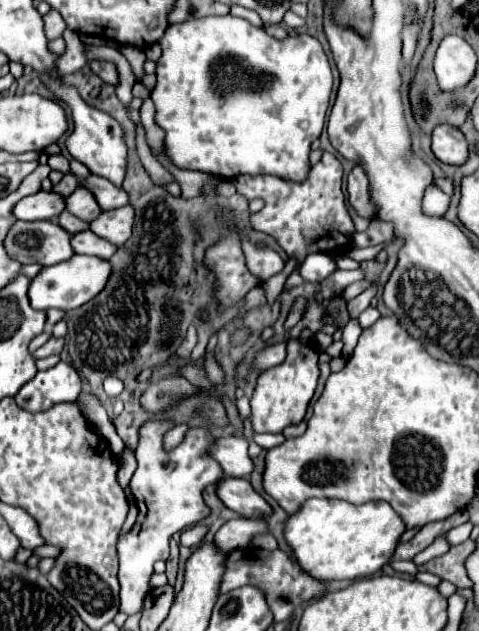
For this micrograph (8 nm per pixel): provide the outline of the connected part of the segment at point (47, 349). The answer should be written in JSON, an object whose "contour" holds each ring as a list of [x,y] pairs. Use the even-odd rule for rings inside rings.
{"contour":[[[49,337],[49,341],[41,347],[41,349],[37,349],[35,353],[33,353],[33,357],[35,359],[43,359],[43,357],[49,357],[49,355],[59,355],[61,353],[61,349],[63,349],[63,345],[65,345],[65,339],[63,337]]]}

